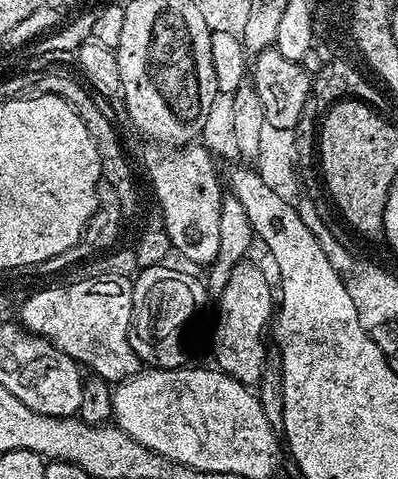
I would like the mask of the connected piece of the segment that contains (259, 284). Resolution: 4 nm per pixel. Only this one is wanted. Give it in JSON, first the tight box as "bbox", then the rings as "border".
{"bbox":[210,259,276,387],"border":[[[245,259],[235,265],[224,291],[214,303],[214,332],[210,343],[214,346],[217,370],[231,375],[236,381],[252,387],[260,382],[265,365],[267,345],[263,344],[264,331],[269,328],[274,315],[276,297],[265,273]]]}

